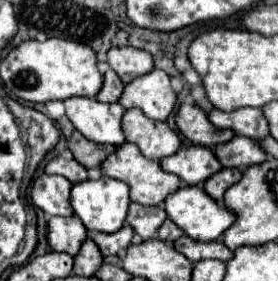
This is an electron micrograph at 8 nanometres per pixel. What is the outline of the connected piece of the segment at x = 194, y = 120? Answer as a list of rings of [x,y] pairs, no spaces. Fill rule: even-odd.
[[[181,104],[175,116],[175,124],[185,138],[189,138],[193,144],[199,146],[213,148],[233,138],[233,132],[229,130],[215,130],[213,124],[207,120],[207,114],[195,104]]]

